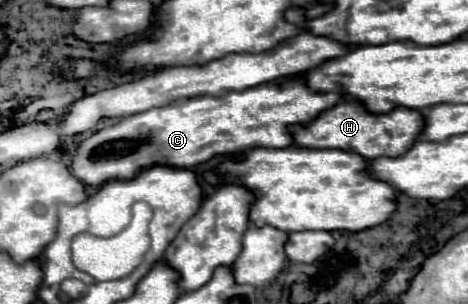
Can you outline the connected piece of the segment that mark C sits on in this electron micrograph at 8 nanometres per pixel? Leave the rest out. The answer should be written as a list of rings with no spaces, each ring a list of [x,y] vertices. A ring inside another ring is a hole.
[[[300,76],[284,78],[278,82],[266,82],[260,86],[246,88],[242,92],[226,92],[222,96],[198,96],[190,100],[182,100],[176,104],[150,108],[140,114],[132,114],[128,118],[122,118],[118,124],[108,126],[100,132],[94,132],[90,138],[80,142],[76,156],[72,158],[72,174],[82,180],[88,186],[102,186],[108,180],[128,180],[134,178],[136,172],[154,166],[154,164],[168,164],[176,168],[192,168],[196,164],[208,162],[212,156],[234,156],[242,154],[254,148],[288,148],[294,144],[290,126],[300,124],[306,126],[310,120],[314,120],[324,110],[332,108],[344,98],[342,92],[314,92],[306,88],[306,80]]]

